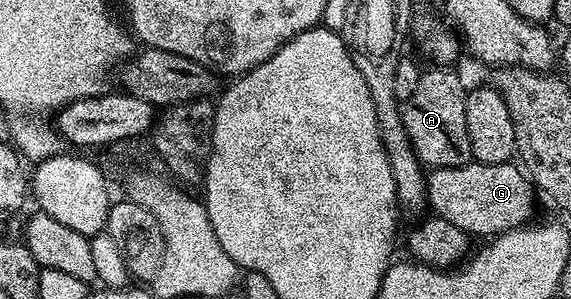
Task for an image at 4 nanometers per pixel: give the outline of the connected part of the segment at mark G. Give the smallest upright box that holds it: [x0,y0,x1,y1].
[427,163,536,238]

